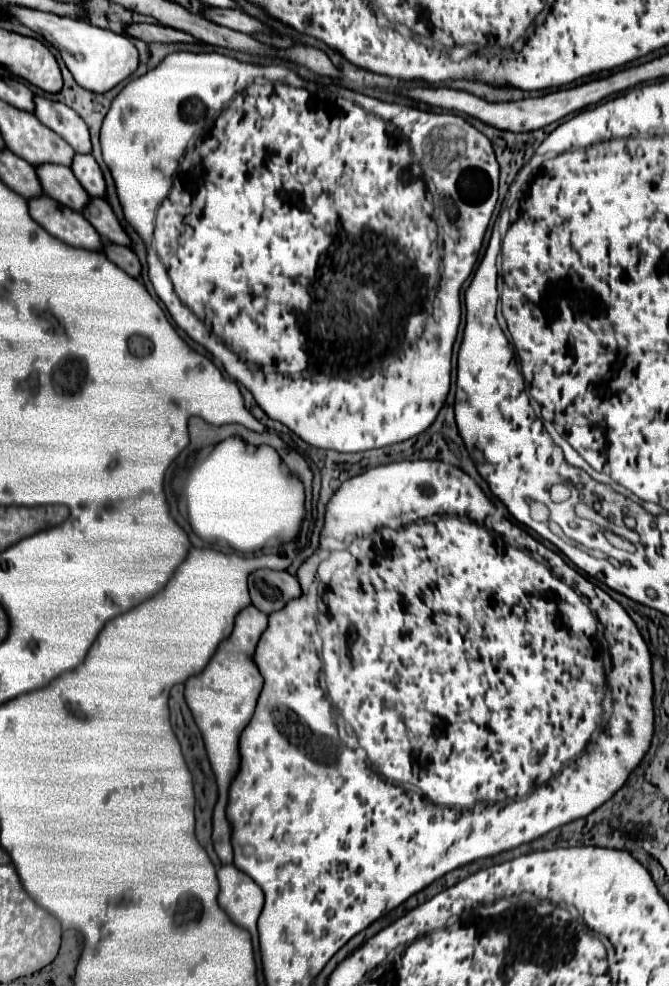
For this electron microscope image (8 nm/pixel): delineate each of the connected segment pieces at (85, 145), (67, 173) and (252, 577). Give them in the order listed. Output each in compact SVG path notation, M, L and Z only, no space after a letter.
M33 96L33 104L35 104L35 116L53 132L57 132L75 152L81 154L91 152L89 130L75 110L69 110L69 106L53 102L45 96Z
M45 164L45 166L35 168L35 170L37 170L37 178L41 182L43 194L51 196L59 204L81 212L81 208L89 202L89 194L77 182L77 178L69 166Z
M255 570L249 574L251 604L265 614L281 610L289 600L301 594L299 582L285 570Z

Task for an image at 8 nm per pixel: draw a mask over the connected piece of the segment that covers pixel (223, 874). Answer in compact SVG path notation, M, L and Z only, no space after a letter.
M233 864L221 866L217 880L221 886L219 906L237 926L249 934L257 934L257 918L263 910L263 892L259 886Z

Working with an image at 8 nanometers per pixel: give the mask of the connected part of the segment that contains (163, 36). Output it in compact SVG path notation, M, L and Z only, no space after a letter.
M129 24L125 26L125 32L129 38L143 42L199 42L185 32L171 30L161 24Z

